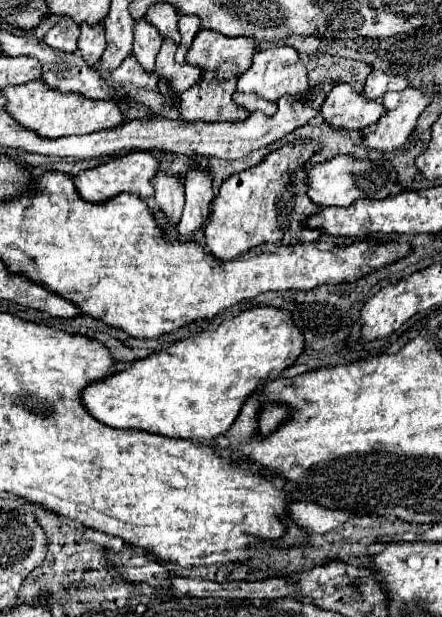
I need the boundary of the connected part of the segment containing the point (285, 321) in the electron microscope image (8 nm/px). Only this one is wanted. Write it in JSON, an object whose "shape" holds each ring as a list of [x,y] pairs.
{"shape":[[[255,306],[241,312],[237,318],[223,322],[217,330],[199,332],[195,338],[191,336],[169,348],[157,350],[149,358],[133,362],[127,370],[87,386],[83,390],[83,404],[91,416],[111,428],[135,428],[185,440],[213,440],[231,428],[249,396],[253,396],[265,382],[281,376],[285,368],[295,364],[303,348],[303,332],[291,322],[291,314],[287,314],[287,310]]]}

